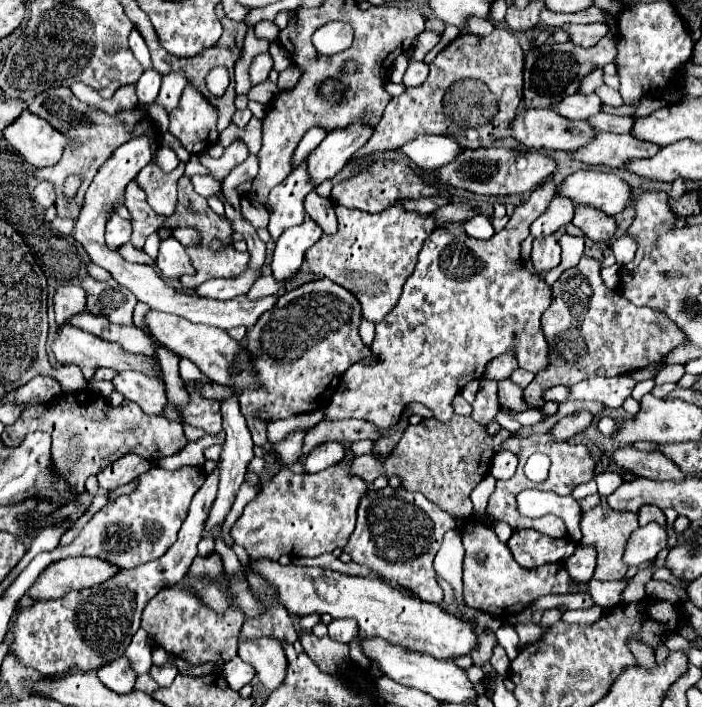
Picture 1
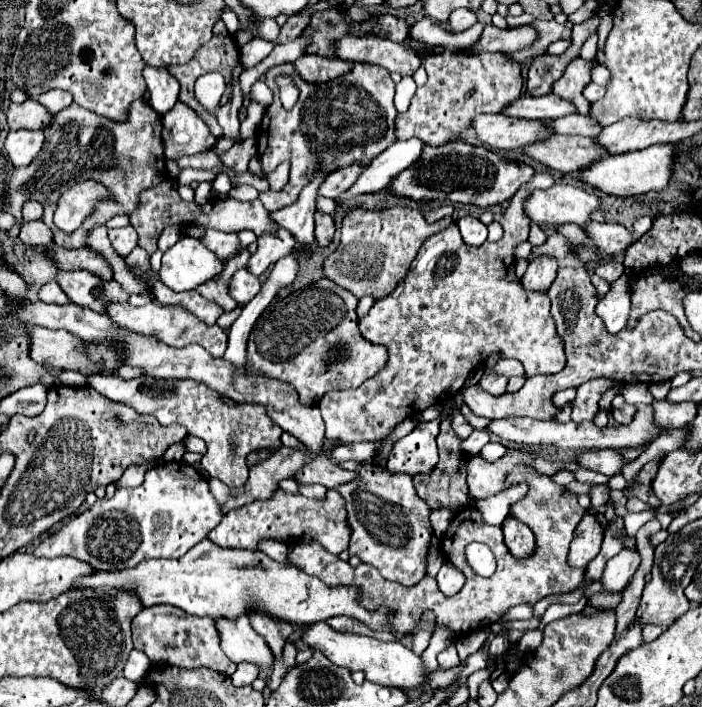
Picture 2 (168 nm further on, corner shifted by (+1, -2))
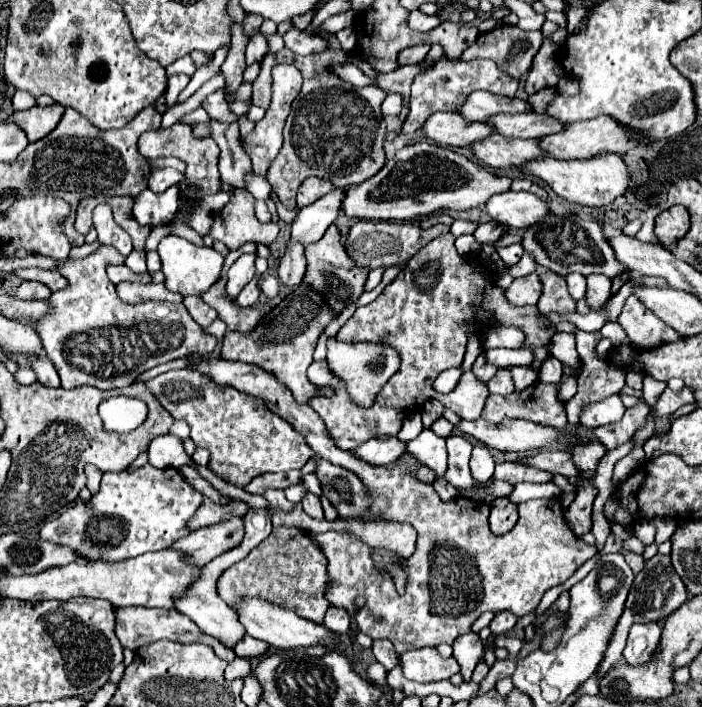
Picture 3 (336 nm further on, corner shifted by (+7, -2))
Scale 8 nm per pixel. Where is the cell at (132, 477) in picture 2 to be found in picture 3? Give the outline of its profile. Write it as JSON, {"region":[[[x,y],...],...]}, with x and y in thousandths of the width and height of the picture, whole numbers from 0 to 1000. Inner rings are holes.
{"region":[[[228,615],[222,618],[211,632],[211,655],[219,661],[259,661],[271,658],[279,661],[279,655],[271,644],[262,638],[259,624],[248,615]]]}

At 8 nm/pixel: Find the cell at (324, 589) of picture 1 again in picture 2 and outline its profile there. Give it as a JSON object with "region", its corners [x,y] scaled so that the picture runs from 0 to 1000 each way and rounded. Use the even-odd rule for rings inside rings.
{"region":[[[296,762],[276,771],[262,788],[254,791],[211,791],[191,805],[171,805],[157,810],[134,808],[125,816],[105,822],[103,833],[145,833],[162,830],[197,844],[205,859],[217,856],[248,856],[271,870],[293,873],[336,873],[350,870],[353,861],[376,864],[387,873],[407,876],[416,881],[464,878],[476,870],[496,870],[519,878],[533,893],[556,893],[550,887],[553,861],[533,867],[519,864],[507,850],[507,833],[484,830],[467,833],[456,819],[436,813],[413,796],[396,796],[370,779],[356,777],[313,777]]]}

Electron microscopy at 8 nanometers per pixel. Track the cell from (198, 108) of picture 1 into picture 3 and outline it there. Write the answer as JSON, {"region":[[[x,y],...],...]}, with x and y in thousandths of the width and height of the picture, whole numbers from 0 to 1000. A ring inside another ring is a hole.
{"region":[[[254,171],[245,180],[219,182],[219,185],[205,188],[197,199],[197,214],[205,222],[239,222],[242,219],[242,222],[254,222],[254,225],[265,228],[268,236],[265,236],[262,253],[256,256],[256,264],[259,264],[259,273],[268,279],[291,279],[291,276],[302,276],[302,273],[313,270],[313,245],[311,245],[311,216],[313,214],[311,214],[311,205],[299,194],[279,197],[274,188],[274,177],[268,177],[268,174]],[[268,259],[279,262],[285,270],[282,273],[265,270]]]}

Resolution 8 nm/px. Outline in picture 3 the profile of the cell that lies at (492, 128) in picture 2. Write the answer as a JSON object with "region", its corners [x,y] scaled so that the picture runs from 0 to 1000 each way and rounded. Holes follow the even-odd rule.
{"region":[[[618,160],[604,177],[604,188],[630,208],[670,208],[675,199],[698,194],[704,182],[684,171],[664,171],[652,160]]]}

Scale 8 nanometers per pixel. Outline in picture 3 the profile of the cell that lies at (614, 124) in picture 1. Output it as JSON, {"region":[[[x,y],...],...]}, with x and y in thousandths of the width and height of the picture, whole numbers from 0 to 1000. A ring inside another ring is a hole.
{"region":[[[741,160],[741,163],[704,163],[695,171],[712,191],[738,197],[766,197],[783,188],[795,188],[801,174],[778,160]]]}

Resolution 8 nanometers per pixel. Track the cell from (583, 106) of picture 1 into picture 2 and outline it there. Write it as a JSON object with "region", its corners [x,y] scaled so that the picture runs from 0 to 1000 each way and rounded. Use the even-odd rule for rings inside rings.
{"region":[[[775,134],[775,137],[738,137],[735,143],[724,146],[715,157],[715,163],[735,165],[735,168],[786,168],[786,165],[803,165],[809,160],[818,160],[818,149],[809,143],[792,137],[792,134]]]}

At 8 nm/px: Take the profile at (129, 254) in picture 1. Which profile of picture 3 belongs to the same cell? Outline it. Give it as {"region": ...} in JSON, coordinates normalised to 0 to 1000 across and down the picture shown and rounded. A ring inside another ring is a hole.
{"region":[[[262,420],[259,426],[265,431],[265,437],[274,443],[274,451],[288,460],[288,463],[296,463],[311,446],[308,446],[308,437],[302,437],[299,431],[293,431],[285,420]]]}

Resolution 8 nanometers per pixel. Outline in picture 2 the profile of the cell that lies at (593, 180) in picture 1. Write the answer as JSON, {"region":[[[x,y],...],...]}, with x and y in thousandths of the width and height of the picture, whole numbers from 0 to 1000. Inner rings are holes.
{"region":[[[792,259],[778,270],[761,270],[746,284],[746,301],[764,318],[803,318],[838,315],[840,301],[852,296],[855,281],[818,262]]]}

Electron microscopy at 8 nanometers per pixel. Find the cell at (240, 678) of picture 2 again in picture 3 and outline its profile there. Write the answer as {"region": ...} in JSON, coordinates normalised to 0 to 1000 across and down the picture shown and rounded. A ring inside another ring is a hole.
{"region":[[[336,929],[330,938],[325,938],[322,949],[319,949],[319,958],[325,963],[333,963],[339,958],[350,958],[359,952],[359,943],[356,943],[356,935],[348,932],[348,929]]]}

